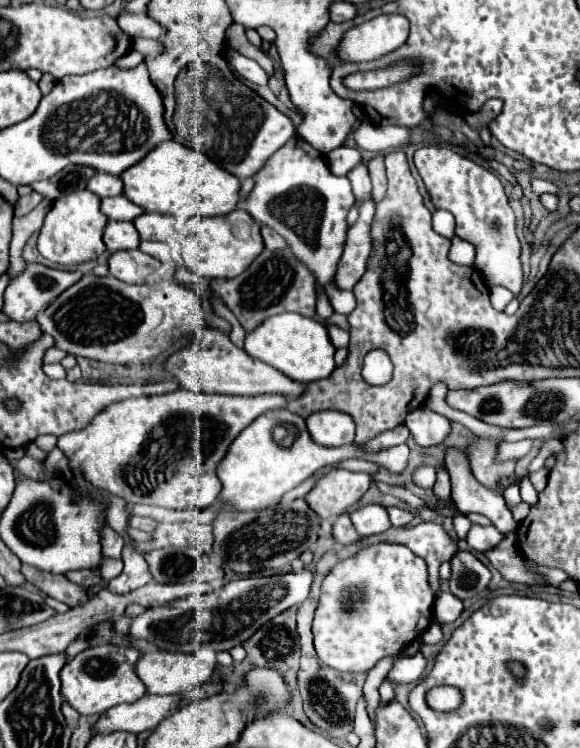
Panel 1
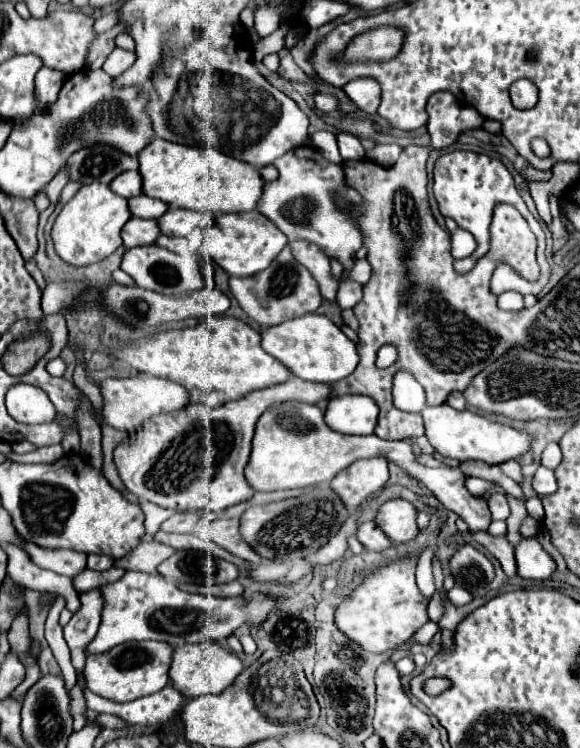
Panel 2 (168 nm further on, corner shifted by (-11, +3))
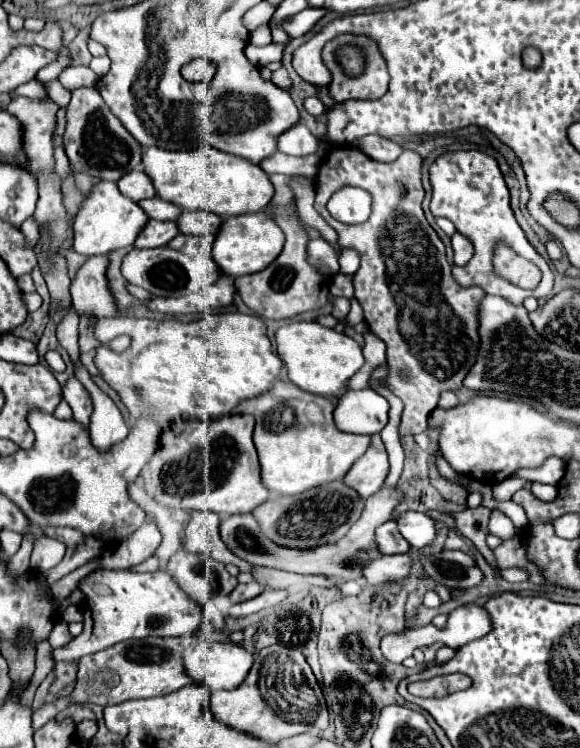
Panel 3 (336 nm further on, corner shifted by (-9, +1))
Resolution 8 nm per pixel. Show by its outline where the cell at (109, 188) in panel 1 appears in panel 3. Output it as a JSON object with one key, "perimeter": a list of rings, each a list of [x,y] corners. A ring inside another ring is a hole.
{"perimeter":[[[139,169],[129,171],[125,177],[121,177],[121,181],[117,183],[121,187],[121,193],[133,201],[141,201],[141,199],[151,199],[155,195],[155,187],[153,181]]]}

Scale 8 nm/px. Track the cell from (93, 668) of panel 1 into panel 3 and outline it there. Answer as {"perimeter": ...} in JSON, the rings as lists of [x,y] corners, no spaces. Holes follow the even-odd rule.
{"perimeter":[[[147,637],[141,641],[121,641],[103,651],[85,655],[79,661],[77,683],[71,695],[45,704],[32,714],[34,732],[49,720],[55,718],[69,703],[97,703],[97,705],[117,705],[131,699],[159,697],[173,693],[193,679],[183,669],[183,651],[195,641],[195,637]]]}

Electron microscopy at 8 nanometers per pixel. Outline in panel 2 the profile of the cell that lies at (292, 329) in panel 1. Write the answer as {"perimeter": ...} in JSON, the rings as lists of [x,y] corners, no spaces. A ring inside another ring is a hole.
{"perimeter":[[[309,313],[297,319],[283,321],[279,325],[267,327],[261,333],[261,347],[279,359],[293,375],[317,383],[335,383],[351,375],[359,363],[357,347],[347,335],[327,317]]]}

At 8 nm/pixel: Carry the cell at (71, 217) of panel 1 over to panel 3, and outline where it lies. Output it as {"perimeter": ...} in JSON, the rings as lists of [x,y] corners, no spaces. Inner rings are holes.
{"perimeter":[[[99,181],[85,203],[81,205],[79,213],[75,215],[75,251],[81,255],[105,255],[121,247],[129,247],[135,243],[137,235],[147,225],[147,213],[129,197],[121,195],[117,183],[113,181]]]}

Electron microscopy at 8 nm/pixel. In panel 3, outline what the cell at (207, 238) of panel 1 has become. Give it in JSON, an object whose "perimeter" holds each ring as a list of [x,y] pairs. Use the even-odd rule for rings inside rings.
{"perimeter":[[[265,211],[227,217],[213,243],[213,259],[223,269],[223,273],[241,277],[255,271],[263,271],[269,263],[273,263],[279,257],[283,243],[285,243],[285,233],[279,229],[273,217],[267,215]]]}

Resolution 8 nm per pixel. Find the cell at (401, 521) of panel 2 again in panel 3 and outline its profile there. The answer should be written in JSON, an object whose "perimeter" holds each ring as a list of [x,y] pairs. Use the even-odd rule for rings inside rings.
{"perimeter":[[[409,511],[409,513],[401,515],[397,519],[397,523],[399,523],[401,535],[411,543],[413,549],[423,549],[437,537],[435,521],[431,517],[427,517],[425,513]]]}

